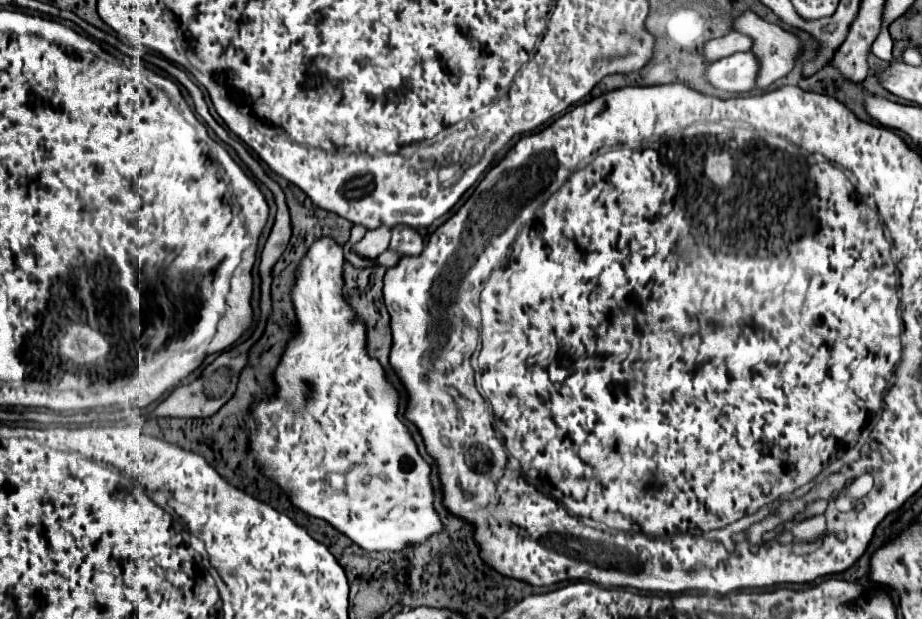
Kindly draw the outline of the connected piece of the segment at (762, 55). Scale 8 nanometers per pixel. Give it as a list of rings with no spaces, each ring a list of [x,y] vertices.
[[[744,12],[738,20],[734,20],[734,30],[736,32],[744,32],[754,40],[754,48],[752,52],[758,56],[760,60],[760,74],[758,74],[758,88],[768,88],[774,80],[786,76],[792,68],[796,58],[802,54],[802,42],[798,40],[798,36],[782,30],[776,24],[768,24],[766,20],[758,18],[754,12]]]

